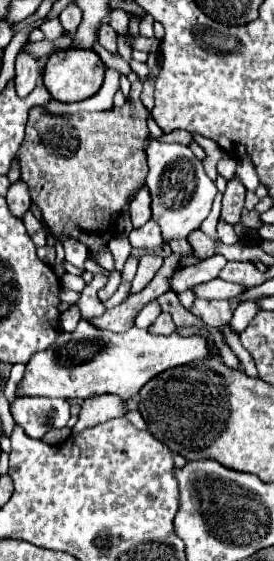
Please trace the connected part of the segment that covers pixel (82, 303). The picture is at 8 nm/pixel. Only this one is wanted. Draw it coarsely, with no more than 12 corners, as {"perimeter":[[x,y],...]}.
{"perimeter":[[95,275],[79,299],[81,317],[91,321],[103,315],[105,303],[97,297],[107,283],[105,275]]}

